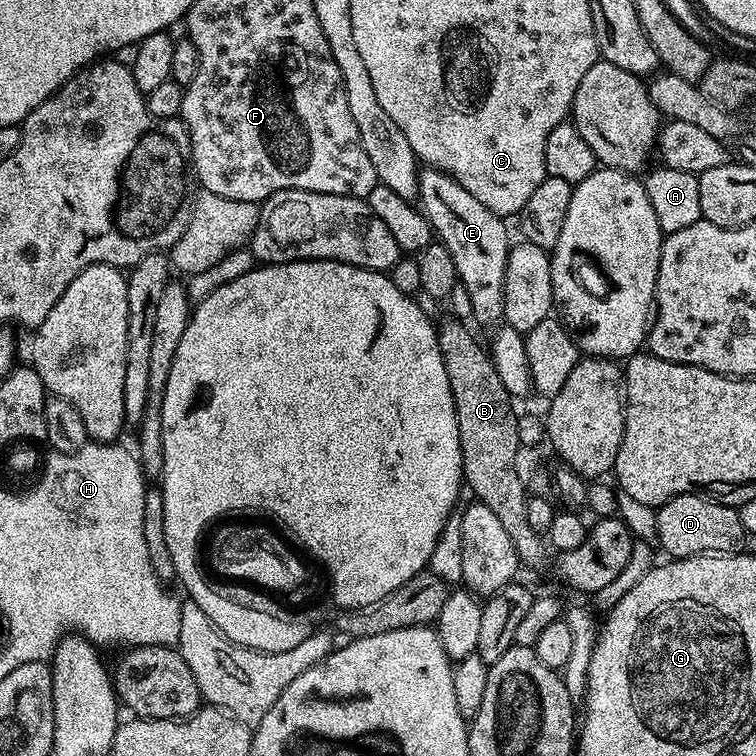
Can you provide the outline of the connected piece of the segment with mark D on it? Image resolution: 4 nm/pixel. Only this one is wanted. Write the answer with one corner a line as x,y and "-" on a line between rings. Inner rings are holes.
700,494
675,496
674,499
659,505
656,521
658,522
656,540
672,558
732,554
743,545
740,543
746,540
739,511
731,504
721,504
718,500
705,498

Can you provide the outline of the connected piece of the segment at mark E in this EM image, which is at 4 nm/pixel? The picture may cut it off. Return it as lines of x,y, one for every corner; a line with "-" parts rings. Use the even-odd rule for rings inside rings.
425,167
420,174
419,207
432,225
433,233
441,240
443,251
454,258
456,278
466,286
473,303
475,322
492,324
504,320
504,279
508,261
508,228
503,219
495,216
474,194
462,190
453,176
-
495,320
498,320
495,322

